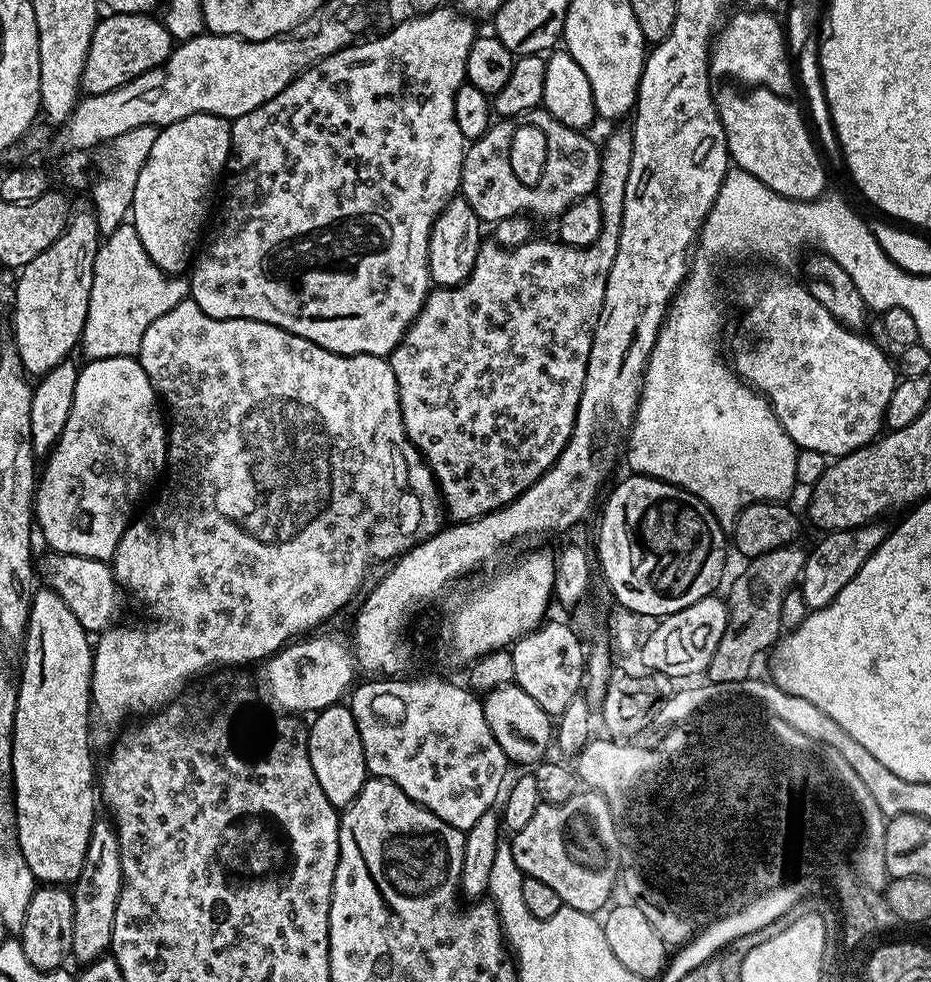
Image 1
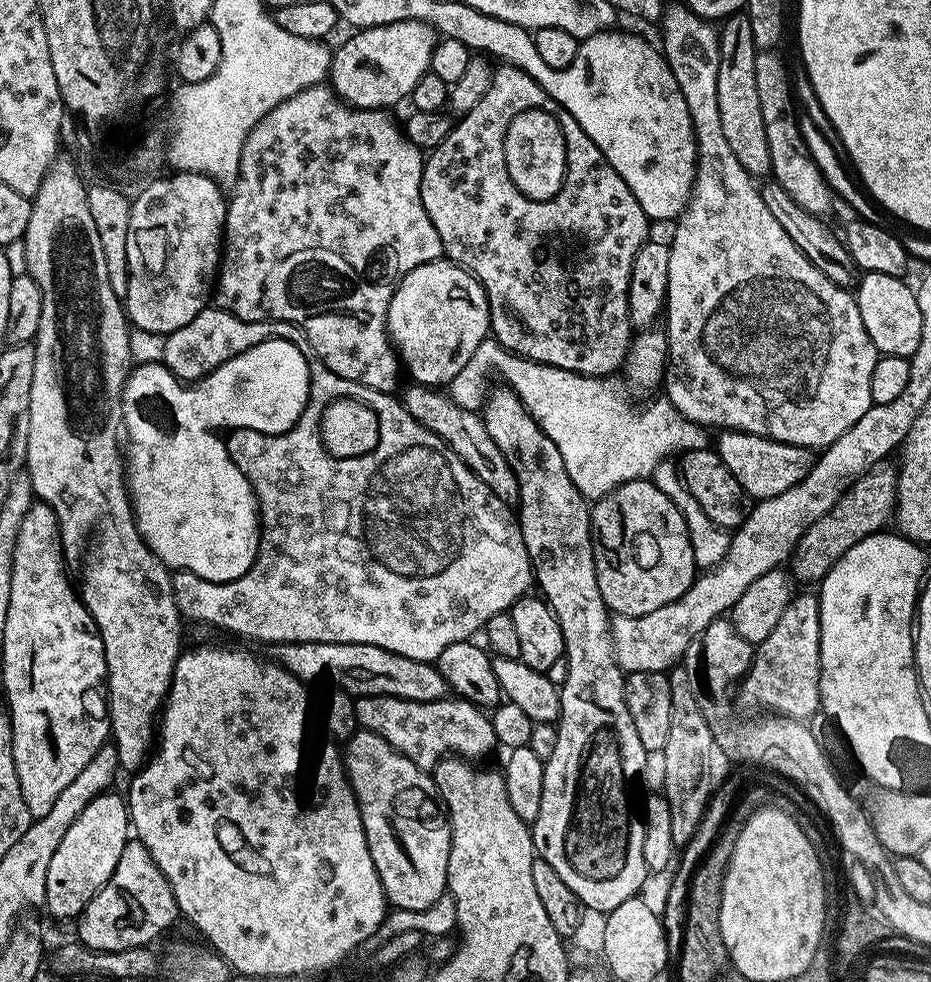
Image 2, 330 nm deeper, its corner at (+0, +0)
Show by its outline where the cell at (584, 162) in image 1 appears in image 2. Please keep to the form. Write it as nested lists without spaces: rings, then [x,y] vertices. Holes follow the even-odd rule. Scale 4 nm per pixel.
[[[501,63],[499,67],[493,71],[493,83],[490,90],[486,90],[482,102],[478,102],[478,106],[474,106],[466,115],[459,117],[455,121],[452,133],[437,148],[433,148],[427,153],[422,174],[422,186],[420,187],[422,206],[426,206],[426,214],[430,214],[430,222],[434,222],[434,230],[438,230],[438,238],[442,238],[444,256],[453,264],[461,264],[484,288],[488,299],[488,322],[491,335],[505,350],[513,352],[515,356],[525,356],[527,360],[533,360],[539,364],[549,364],[555,368],[570,370],[583,376],[611,377],[623,369],[634,339],[634,329],[630,322],[630,310],[628,309],[630,272],[638,250],[650,239],[648,215],[644,213],[642,206],[638,206],[638,198],[634,198],[630,186],[626,186],[626,182],[622,182],[618,170],[614,170],[614,166],[610,166],[610,162],[602,154],[602,150],[598,150],[598,146],[588,137],[586,130],[582,130],[582,126],[578,126],[578,118],[574,118],[574,114],[565,111],[561,111],[558,116],[561,130],[565,134],[565,146],[568,151],[568,168],[565,170],[564,184],[552,200],[532,201],[530,198],[524,197],[518,187],[514,186],[510,174],[507,173],[504,143],[510,122],[513,122],[518,114],[532,108],[542,108],[547,112],[555,113],[558,105],[554,98],[550,98],[550,94],[546,94],[546,90],[542,86],[538,86],[535,80],[532,80],[530,74],[524,73],[508,63]]]

